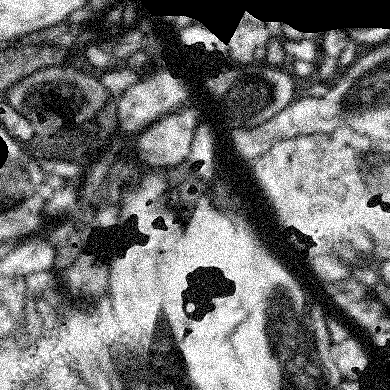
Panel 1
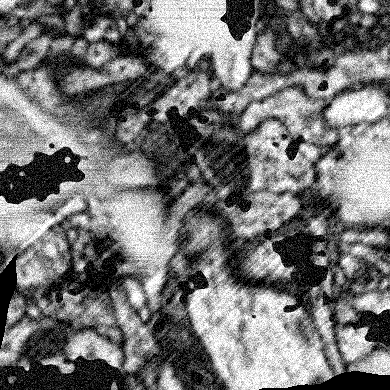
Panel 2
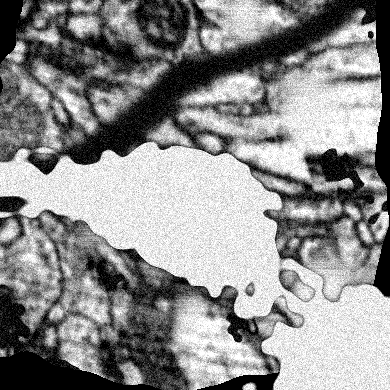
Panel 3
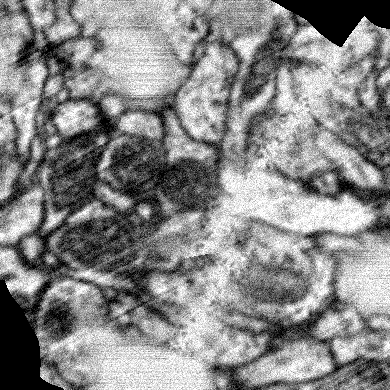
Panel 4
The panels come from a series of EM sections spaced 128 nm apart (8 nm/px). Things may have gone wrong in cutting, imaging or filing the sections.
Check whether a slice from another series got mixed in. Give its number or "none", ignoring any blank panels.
none

